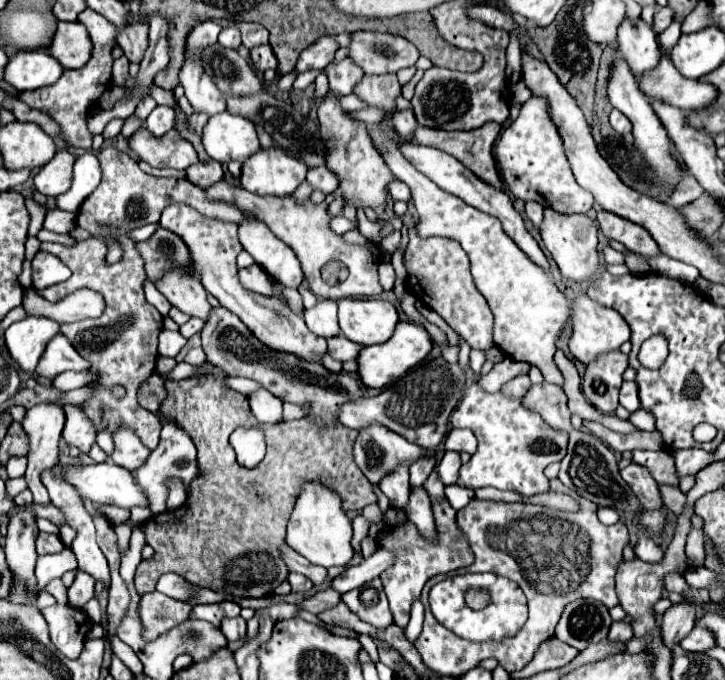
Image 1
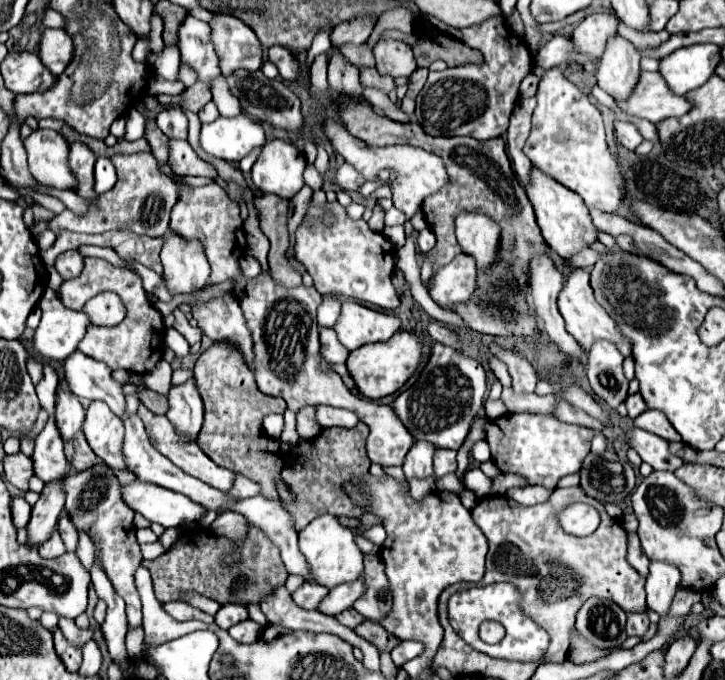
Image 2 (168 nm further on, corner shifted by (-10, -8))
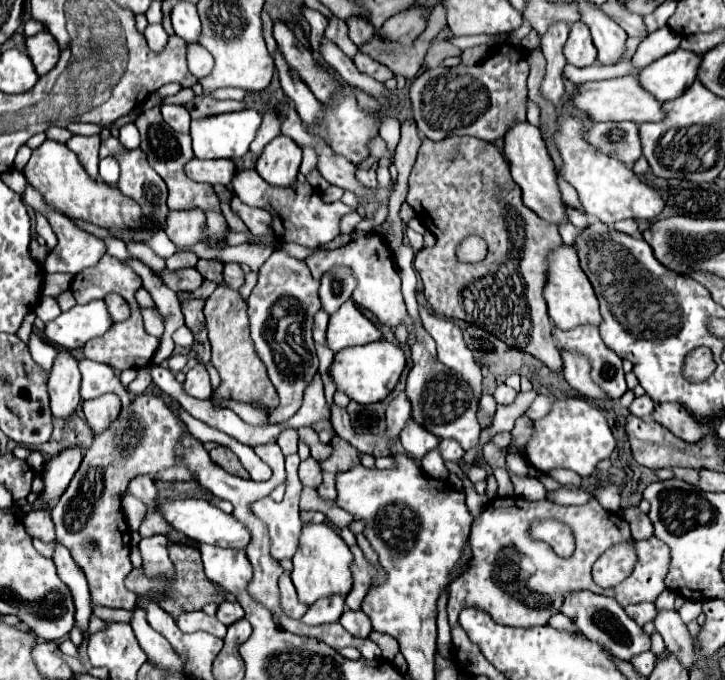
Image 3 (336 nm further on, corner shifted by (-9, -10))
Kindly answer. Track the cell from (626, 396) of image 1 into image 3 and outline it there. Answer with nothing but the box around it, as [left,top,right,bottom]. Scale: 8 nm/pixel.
[629,394,657,418]

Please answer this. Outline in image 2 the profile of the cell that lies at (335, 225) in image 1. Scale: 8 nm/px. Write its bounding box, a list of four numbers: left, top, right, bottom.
[368,203,385,233]

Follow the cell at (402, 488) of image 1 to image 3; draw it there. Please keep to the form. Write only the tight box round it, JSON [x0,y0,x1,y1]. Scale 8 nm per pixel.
[401,418,439,462]

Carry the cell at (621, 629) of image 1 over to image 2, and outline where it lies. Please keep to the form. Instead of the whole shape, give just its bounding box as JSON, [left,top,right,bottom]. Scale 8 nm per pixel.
[626,612,648,638]

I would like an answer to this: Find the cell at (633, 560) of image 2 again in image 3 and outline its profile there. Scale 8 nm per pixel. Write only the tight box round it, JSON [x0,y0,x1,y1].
[621,506,653,540]

